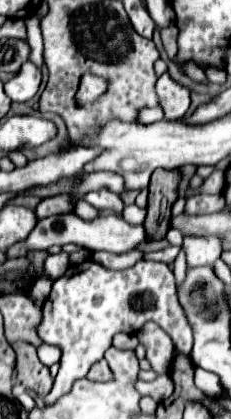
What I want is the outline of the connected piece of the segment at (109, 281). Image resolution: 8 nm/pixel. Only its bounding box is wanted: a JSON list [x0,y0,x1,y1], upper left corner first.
[37,261,193,403]

